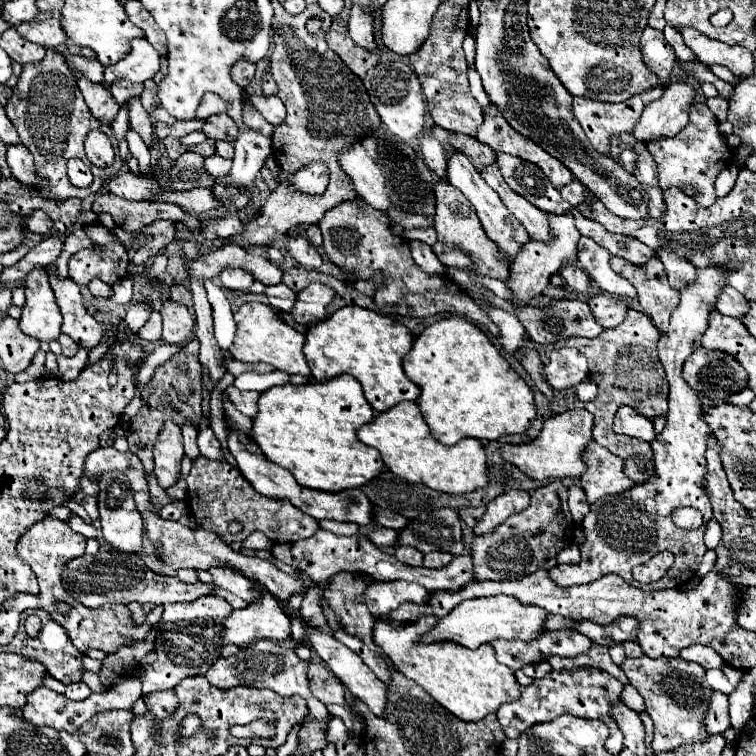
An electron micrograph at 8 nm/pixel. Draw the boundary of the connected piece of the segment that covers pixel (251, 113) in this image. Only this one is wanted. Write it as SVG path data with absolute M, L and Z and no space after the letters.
M244 107L244 125L246 127L250 127L250 129L256 129L260 135L264 135L264 137L270 137L272 133L274 133L274 127L272 125L268 125L268 121L264 119L264 117L260 117L258 113L256 113L256 109L252 109L252 107Z

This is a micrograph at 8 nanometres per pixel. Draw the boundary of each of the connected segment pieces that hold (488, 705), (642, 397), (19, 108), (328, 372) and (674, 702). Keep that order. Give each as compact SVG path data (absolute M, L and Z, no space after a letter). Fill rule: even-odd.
M422 615L420 621L392 625L390 619L376 617L372 639L374 643L392 659L396 669L408 679L416 681L424 691L428 691L442 707L464 721L480 721L486 713L496 713L502 703L520 697L520 685L514 673L496 661L492 645L480 645L478 649L468 649L452 641L422 643L422 637L434 629L438 623L436 615Z
M630 309L624 323L600 333L596 338L570 337L560 339L556 343L556 347L570 345L570 347L578 349L582 355L586 355L588 365L590 365L590 379L600 389L598 397L594 401L584 403L584 407L588 411L592 411L592 415L594 415L594 431L592 431L594 441L598 441L600 445L610 449L610 453L620 455L622 459L636 457L636 453L638 453L638 457L648 457L654 461L654 451L652 451L650 443L632 439L632 437L616 437L612 433L612 419L620 405L630 405L636 411L640 411L640 415L650 417L650 419L666 415L666 411L668 411L668 381L664 375L664 367L660 365L658 355L656 355L658 337L660 337L660 333L654 327L654 323L650 321L650 317L636 309Z
M48 49L44 61L22 67L22 75L18 79L18 85L14 87L14 95L10 97L10 101L6 105L6 115L12 121L12 125L16 127L22 145L32 153L36 169L40 171L40 177L48 177L48 185L40 187L40 191L50 199L68 199L68 197L84 199L88 195L94 195L102 189L102 185L106 181L116 177L120 167L124 165L124 161L118 157L118 147L114 147L116 159L110 167L96 167L92 161L86 159L86 153L84 153L86 135L92 129L98 129L108 135L108 131L112 131L112 129L106 125L100 125L100 121L96 121L92 117L90 109L84 105L76 79L72 77L72 73L66 67L64 55L60 55L54 49ZM70 157L82 159L92 169L94 183L90 187L82 189L82 187L74 187L70 183L70 179L66 175L66 159L70 159Z
M354 305L342 307L328 319L312 325L306 333L304 355L316 381L334 379L342 373L354 375L372 409L382 413L400 401L418 401L420 397L420 387L414 385L402 369L402 359L410 353L412 343L414 335L406 325L384 313Z
M642 655L638 659L626 659L622 663L622 671L626 673L630 685L634 685L644 697L646 711L654 721L654 751L674 751L680 745L696 745L708 739L704 717L714 691L706 681L704 667L684 661L682 657L652 659Z

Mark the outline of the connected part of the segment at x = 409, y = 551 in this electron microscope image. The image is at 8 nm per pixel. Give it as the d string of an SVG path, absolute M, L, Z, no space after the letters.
M398 545L394 547L394 557L406 565L422 565L422 553L418 549L406 547L406 545Z

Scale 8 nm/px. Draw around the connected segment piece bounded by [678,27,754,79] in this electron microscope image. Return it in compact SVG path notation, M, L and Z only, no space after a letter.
M684 27L678 31L682 33L684 43L696 53L696 57L704 65L722 65L722 67L730 69L736 77L742 77L742 79L754 75L754 57L748 49L730 47L726 43L708 39L698 29L692 29L692 27Z

